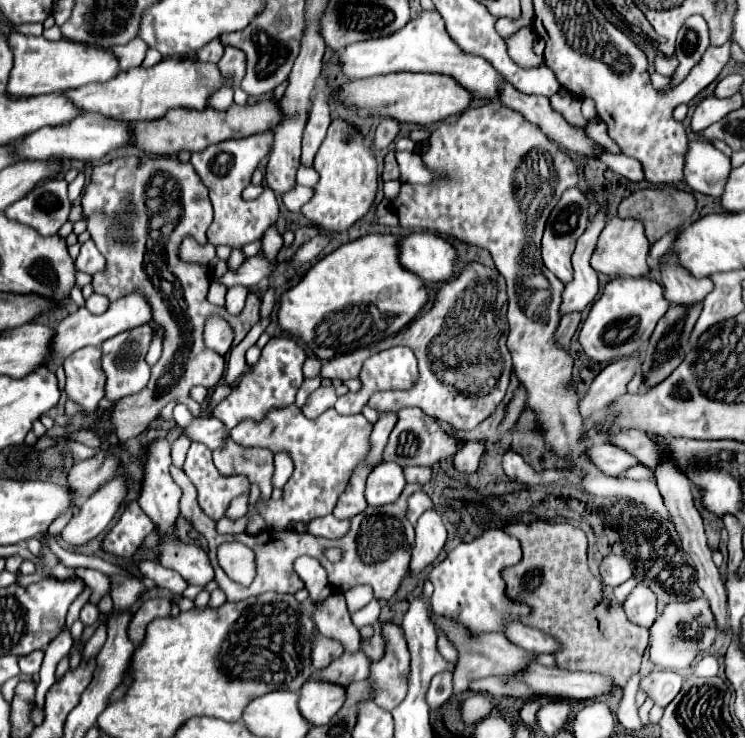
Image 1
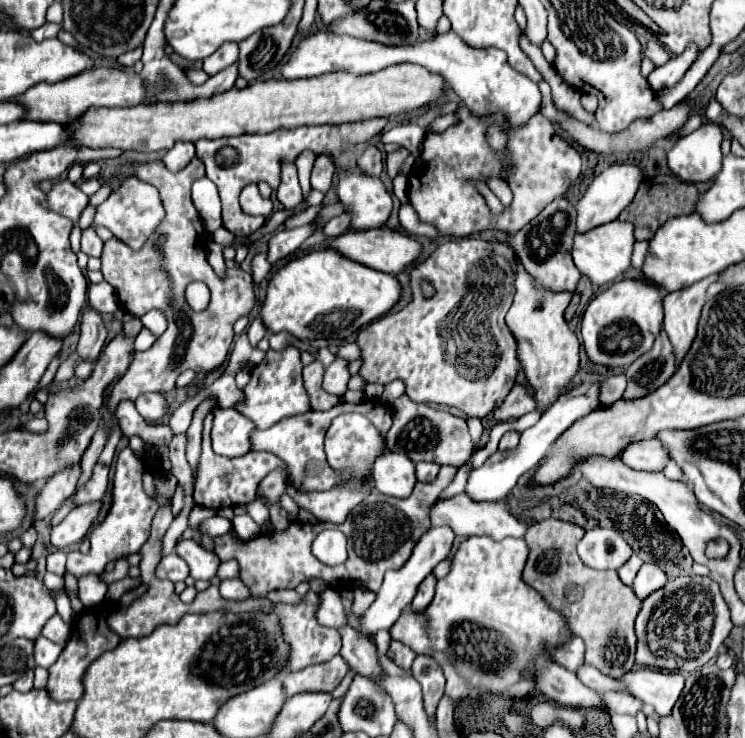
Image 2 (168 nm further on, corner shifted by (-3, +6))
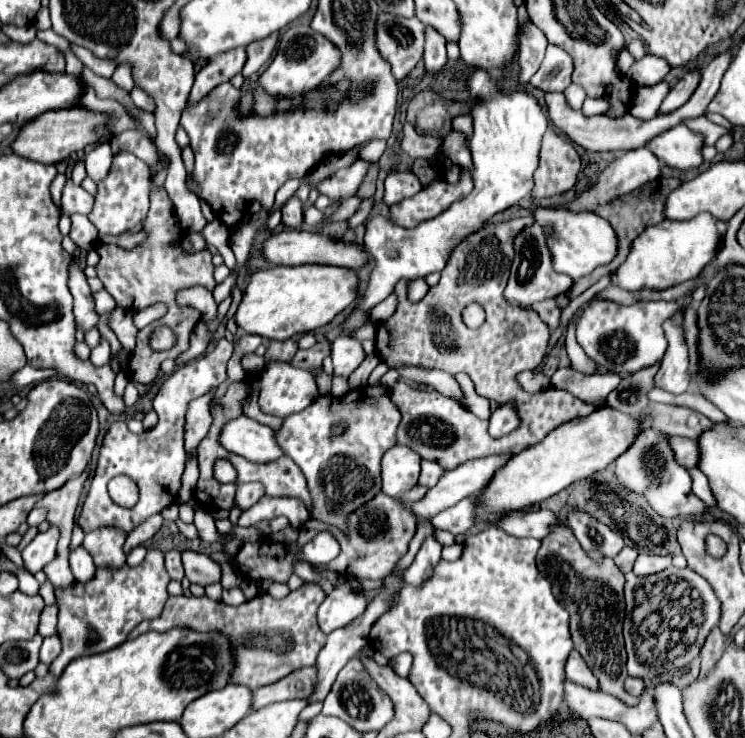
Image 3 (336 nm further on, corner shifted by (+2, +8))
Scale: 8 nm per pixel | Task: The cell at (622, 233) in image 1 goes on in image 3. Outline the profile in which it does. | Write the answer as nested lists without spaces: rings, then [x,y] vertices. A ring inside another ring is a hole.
[[[529,197],[521,199],[519,207],[529,209],[531,215],[549,233],[549,249],[553,253],[553,267],[559,273],[569,275],[573,281],[589,275],[593,269],[611,263],[617,257],[617,233],[605,219],[595,213],[571,213],[565,209],[543,209]]]

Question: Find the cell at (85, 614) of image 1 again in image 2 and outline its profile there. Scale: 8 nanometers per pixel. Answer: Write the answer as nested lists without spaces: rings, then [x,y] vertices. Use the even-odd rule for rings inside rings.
[[[88,573],[78,577],[78,597],[84,603],[84,607],[102,603],[102,599],[106,597],[106,591],[108,591],[108,585],[100,575]]]

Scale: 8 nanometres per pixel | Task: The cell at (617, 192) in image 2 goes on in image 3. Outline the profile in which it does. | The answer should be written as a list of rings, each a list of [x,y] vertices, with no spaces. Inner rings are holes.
[[[639,147],[639,149],[633,149],[633,151],[627,151],[623,155],[619,155],[613,163],[609,163],[597,177],[597,181],[587,189],[583,191],[579,197],[575,197],[567,209],[573,211],[573,213],[585,213],[585,211],[595,211],[595,207],[605,207],[605,203],[617,199],[617,195],[629,195],[629,191],[635,191],[637,187],[643,187],[645,183],[653,181],[659,177],[659,171],[661,169],[661,163],[659,159],[647,149],[647,147]]]

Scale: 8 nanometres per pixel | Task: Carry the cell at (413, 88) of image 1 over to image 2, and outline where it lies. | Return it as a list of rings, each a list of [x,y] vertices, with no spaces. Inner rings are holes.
[[[414,63],[390,65],[368,75],[328,73],[298,81],[252,81],[244,89],[230,89],[210,99],[190,103],[154,103],[122,109],[88,109],[68,123],[68,139],[74,147],[120,147],[124,151],[166,151],[176,141],[218,139],[242,133],[268,133],[304,125],[340,125],[370,117],[390,117],[418,109],[444,95],[444,79]]]

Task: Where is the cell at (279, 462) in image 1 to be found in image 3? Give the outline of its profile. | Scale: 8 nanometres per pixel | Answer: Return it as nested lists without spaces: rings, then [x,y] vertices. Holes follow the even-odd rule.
[[[245,483],[245,485],[237,487],[235,505],[239,505],[245,511],[263,497],[265,497],[265,487],[261,487],[261,483]]]

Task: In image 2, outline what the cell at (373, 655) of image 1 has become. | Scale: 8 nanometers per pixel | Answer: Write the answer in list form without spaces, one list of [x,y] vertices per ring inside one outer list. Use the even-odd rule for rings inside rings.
[[[392,641],[392,643],[390,643],[390,649],[388,649],[388,657],[390,657],[398,667],[410,669],[410,667],[412,667],[412,661],[416,659],[416,653],[414,653],[410,647],[406,647],[406,645],[398,643],[398,641]]]

